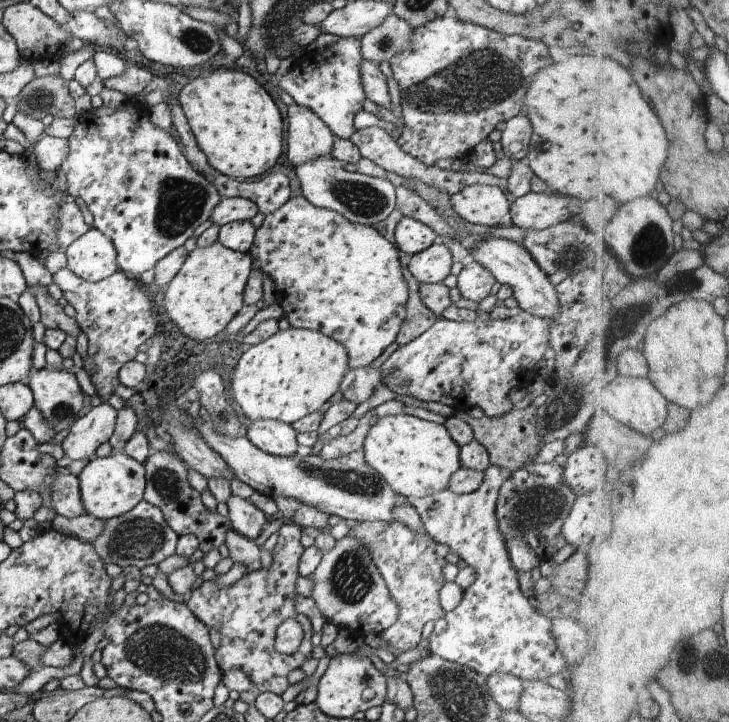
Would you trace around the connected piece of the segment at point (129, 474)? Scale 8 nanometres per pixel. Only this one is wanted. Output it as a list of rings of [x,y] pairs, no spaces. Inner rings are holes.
[[[113,452],[108,457],[89,461],[77,477],[84,510],[104,521],[130,512],[143,499],[146,482],[144,465],[126,453]]]

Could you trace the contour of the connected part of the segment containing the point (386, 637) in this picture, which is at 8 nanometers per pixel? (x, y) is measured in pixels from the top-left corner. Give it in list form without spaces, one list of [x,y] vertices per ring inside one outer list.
[[[362,520],[350,528],[348,536],[358,538],[370,552],[372,562],[380,570],[380,576],[400,608],[400,616],[380,635],[384,642],[390,642],[401,653],[408,652],[422,640],[422,629],[428,622],[434,622],[445,615],[440,606],[439,594],[447,581],[443,570],[448,566],[444,557],[436,553],[436,540],[424,530],[416,532],[397,520]]]

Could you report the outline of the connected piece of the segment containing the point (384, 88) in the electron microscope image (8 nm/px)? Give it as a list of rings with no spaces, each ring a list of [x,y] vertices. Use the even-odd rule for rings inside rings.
[[[362,60],[360,62],[360,74],[362,74],[362,86],[368,100],[372,100],[378,106],[384,106],[391,110],[390,92],[386,76],[381,72],[378,62]]]

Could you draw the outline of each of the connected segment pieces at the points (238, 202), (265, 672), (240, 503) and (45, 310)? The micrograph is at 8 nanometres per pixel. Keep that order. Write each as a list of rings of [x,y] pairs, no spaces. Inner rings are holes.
[[[244,197],[221,198],[212,210],[210,220],[221,227],[234,221],[250,221],[258,212],[258,206],[252,200]]]
[[[284,522],[280,527],[279,538],[272,552],[273,562],[268,568],[258,566],[247,571],[244,576],[226,588],[218,585],[218,575],[206,580],[199,588],[192,591],[188,608],[209,629],[215,628],[226,636],[224,648],[216,652],[216,662],[222,671],[238,669],[255,684],[259,693],[273,692],[280,696],[288,689],[288,675],[292,670],[300,668],[304,662],[312,658],[311,636],[314,634],[310,618],[296,610],[296,580],[300,578],[299,562],[304,552],[301,537],[303,529],[296,523]],[[288,618],[294,618],[304,636],[294,654],[282,654],[275,648],[276,630]]]
[[[231,495],[225,503],[229,510],[227,517],[231,528],[256,542],[266,524],[266,514],[249,499],[237,495]]]
[[[28,282],[27,289],[36,297],[41,312],[41,322],[46,329],[61,329],[74,338],[80,334],[81,330],[75,317],[68,317],[64,313],[64,308],[49,293],[49,290],[44,288],[44,285],[40,286],[38,283],[38,286],[34,286],[34,283]]]

